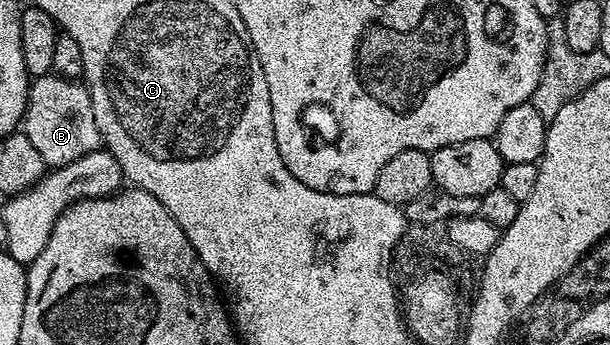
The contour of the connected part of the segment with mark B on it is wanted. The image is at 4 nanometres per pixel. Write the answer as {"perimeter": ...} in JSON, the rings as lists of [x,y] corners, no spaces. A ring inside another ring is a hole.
{"perimeter":[[[55,73],[30,81],[23,133],[49,168],[71,164],[103,146],[88,89],[80,81],[61,78]]]}

